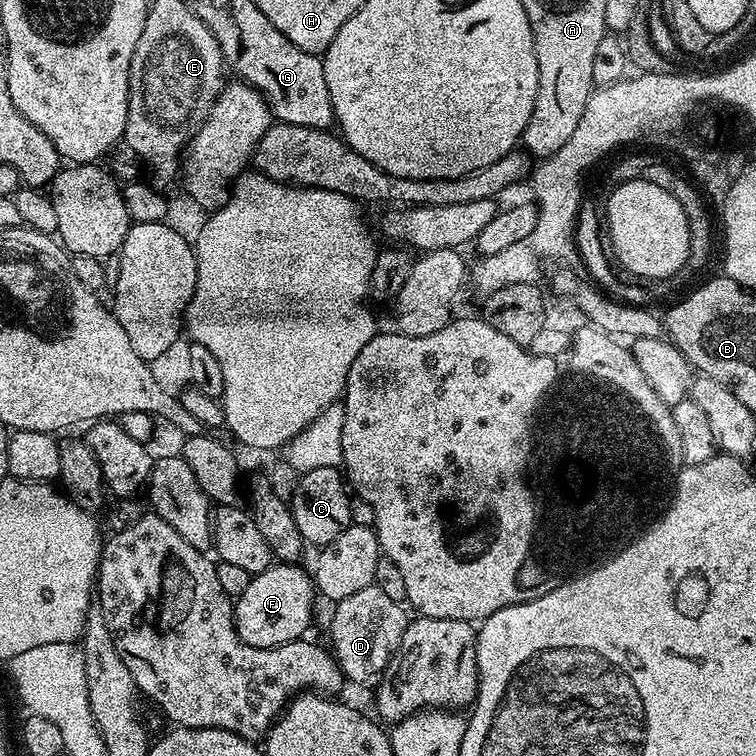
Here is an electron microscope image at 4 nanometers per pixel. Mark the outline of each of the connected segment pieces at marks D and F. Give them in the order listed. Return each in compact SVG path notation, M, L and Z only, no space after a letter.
M373 583L366 586L366 590L350 594L350 598L335 601L333 608L336 609L332 612L330 648L344 672L345 681L352 683L353 680L356 684L369 686L379 684L410 619L409 613L404 613L405 605L382 594L382 590L378 590Z
M273 562L269 568L252 578L240 596L235 597L236 629L242 642L259 648L277 648L280 644L301 639L307 633L304 631L312 620L312 599L317 599L318 593L314 587L313 577L309 573L307 576L300 566L296 562Z

